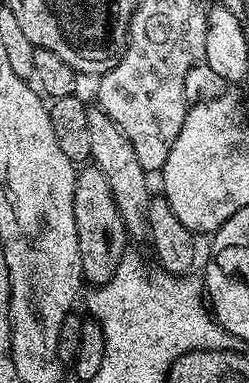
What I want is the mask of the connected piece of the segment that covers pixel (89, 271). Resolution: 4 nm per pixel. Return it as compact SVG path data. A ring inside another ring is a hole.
M87 164L76 173L73 192L73 216L77 228L77 240L81 248L81 268L84 283L92 287L104 286L128 253L129 235L117 210L117 200L101 172L93 164ZM84 169L84 170L83 170Z

